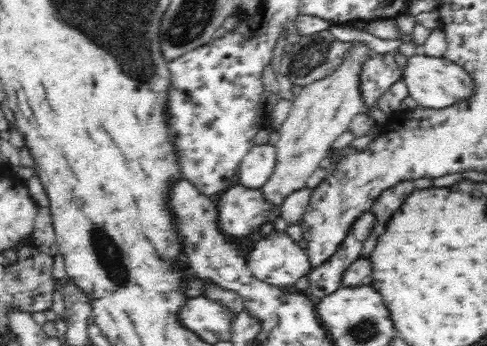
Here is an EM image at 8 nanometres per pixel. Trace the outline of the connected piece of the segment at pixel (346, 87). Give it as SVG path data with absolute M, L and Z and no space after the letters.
M349 41L345 53L341 55L337 69L317 82L303 86L301 93L292 103L284 123L278 130L276 142L276 164L272 176L262 185L267 201L276 205L276 211L269 221L280 216L280 205L285 196L307 186L307 179L319 169L319 163L325 159L329 147L341 133L349 130L356 115L368 114L369 107L361 94L361 70L364 63L374 52L361 41Z

